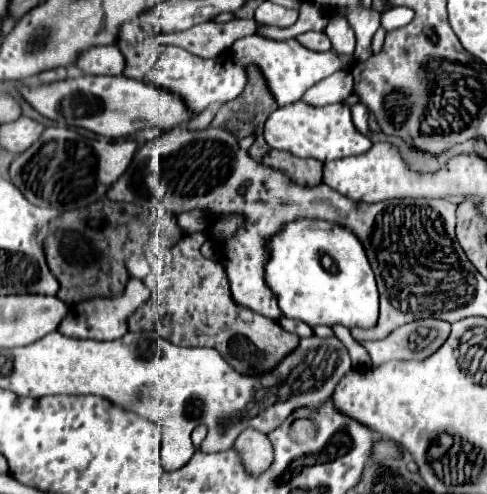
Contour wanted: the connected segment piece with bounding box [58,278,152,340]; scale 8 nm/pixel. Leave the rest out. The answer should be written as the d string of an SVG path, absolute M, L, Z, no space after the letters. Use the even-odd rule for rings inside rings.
M130 278L126 284L126 290L116 298L94 298L80 302L72 306L64 318L64 322L58 326L58 332L70 338L92 338L92 340L118 340L128 332L128 318L150 298L150 288L138 280Z

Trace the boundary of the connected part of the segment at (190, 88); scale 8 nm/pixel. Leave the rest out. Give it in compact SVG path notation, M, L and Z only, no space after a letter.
M170 46L168 52L166 50L160 52L160 56L158 56L154 68L150 70L150 74L146 76L146 80L154 86L160 86L160 88L166 88L166 90L178 94L190 106L192 114L200 114L214 102L234 100L244 90L244 86L248 82L246 68L240 66L238 62L234 62L234 56L230 50L226 50L226 52L228 52L228 56L200 58L200 56L194 56L182 48Z

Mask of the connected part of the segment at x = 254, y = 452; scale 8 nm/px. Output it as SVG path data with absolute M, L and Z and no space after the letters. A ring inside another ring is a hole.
M257 430L243 431L238 436L238 440L235 440L233 447L242 452L245 470L252 476L258 476L266 471L273 461L273 448L270 441L266 434Z

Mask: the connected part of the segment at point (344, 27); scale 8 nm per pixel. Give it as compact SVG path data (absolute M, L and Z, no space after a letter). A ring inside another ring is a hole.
M332 18L330 24L324 30L332 42L334 50L340 50L340 54L352 54L356 46L354 30L348 26L344 18Z

